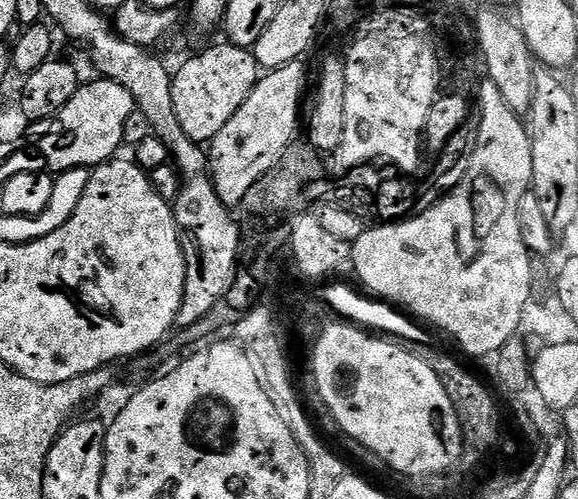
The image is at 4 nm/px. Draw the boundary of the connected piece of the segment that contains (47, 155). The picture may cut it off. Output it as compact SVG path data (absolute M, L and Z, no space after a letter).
M95 77L92 83L84 82L80 86L73 101L69 101L58 115L32 122L29 139L39 146L48 172L60 173L78 167L94 169L100 163L116 158L118 151L115 150L124 146L125 121L129 121L129 113L136 109L135 98L129 89L117 85L112 79Z

